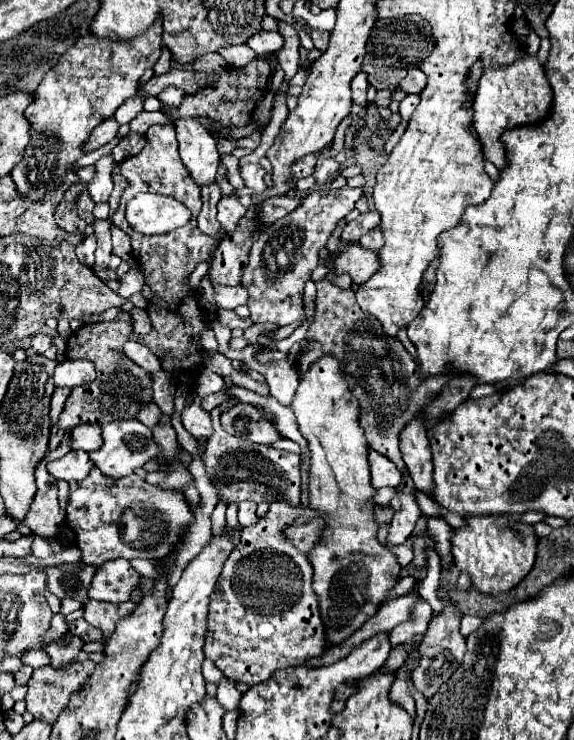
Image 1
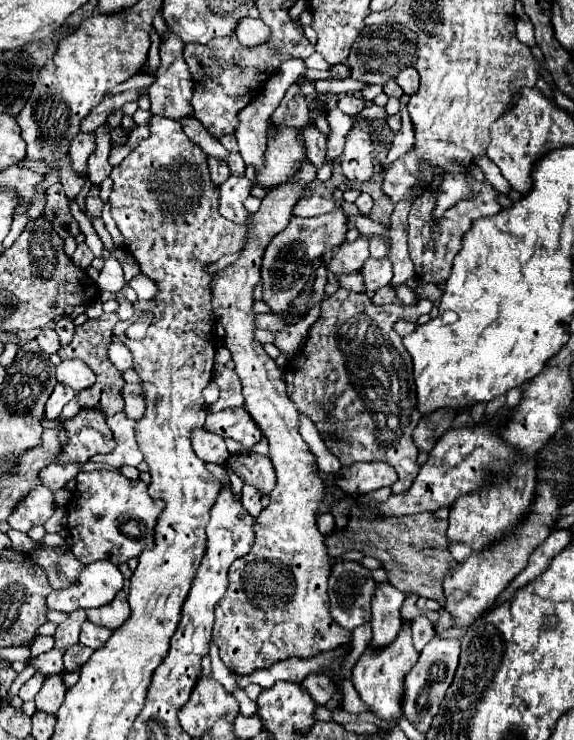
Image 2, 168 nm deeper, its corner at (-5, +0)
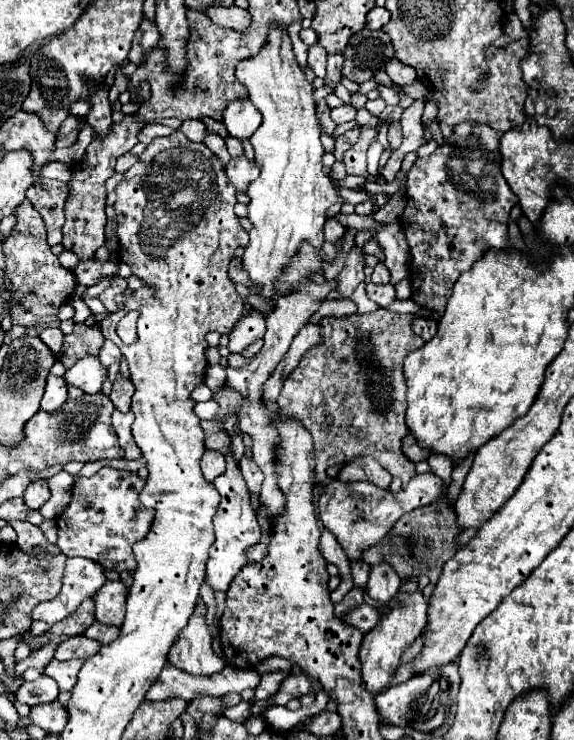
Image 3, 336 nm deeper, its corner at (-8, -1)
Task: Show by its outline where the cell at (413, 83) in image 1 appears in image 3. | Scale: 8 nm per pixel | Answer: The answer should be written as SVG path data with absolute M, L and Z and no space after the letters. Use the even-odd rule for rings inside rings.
M392 59L388 65L386 65L386 73L390 75L390 79L398 85L412 85L416 81L416 69L404 65L402 61L398 59Z

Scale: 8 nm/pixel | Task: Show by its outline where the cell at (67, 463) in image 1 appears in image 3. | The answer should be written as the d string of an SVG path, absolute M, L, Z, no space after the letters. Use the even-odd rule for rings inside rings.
M40 479L40 481L32 481L28 485L28 489L24 491L24 501L30 509L40 509L42 503L46 503L50 499L50 487L48 487L48 479Z

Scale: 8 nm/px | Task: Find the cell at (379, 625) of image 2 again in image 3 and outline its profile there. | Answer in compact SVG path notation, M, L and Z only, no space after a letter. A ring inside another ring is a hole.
M374 565L370 571L366 591L374 601L378 601L378 603L382 603L382 607L386 607L384 603L390 603L390 599L396 597L396 593L400 591L400 585L402 585L402 581L390 565Z

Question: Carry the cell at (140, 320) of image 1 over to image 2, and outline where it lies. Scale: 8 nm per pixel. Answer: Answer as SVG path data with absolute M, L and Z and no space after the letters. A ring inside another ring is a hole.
M123 290L115 292L115 298L117 298L117 302L119 302L119 308L117 308L117 316L119 316L121 320L129 320L129 318L133 316L133 304L131 304L131 302L125 298Z

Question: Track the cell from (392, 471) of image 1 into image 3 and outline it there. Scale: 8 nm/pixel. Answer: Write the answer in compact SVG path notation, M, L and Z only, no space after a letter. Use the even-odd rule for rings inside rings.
M360 457L352 463L348 463L346 467L342 467L342 471L338 473L340 481L368 481L380 489L388 489L392 475L372 457Z

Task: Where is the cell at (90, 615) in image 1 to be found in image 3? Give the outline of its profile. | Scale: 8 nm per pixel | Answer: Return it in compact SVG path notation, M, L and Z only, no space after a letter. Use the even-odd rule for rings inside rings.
M106 581L94 599L98 622L120 627L126 615L126 595L128 587L122 581Z

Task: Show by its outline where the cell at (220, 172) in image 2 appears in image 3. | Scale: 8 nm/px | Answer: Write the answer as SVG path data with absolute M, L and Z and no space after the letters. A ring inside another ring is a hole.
M210 133L210 135L204 139L204 145L208 145L208 149L220 159L222 165L228 165L228 161L232 159L230 153L228 153L228 149L226 149L224 139L220 139L218 135L212 135L212 133Z

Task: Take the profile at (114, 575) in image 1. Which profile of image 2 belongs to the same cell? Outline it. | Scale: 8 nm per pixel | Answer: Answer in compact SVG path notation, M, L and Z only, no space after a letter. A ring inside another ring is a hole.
M113 562L87 564L77 580L65 590L53 590L45 604L49 610L73 612L77 608L99 608L109 604L113 596L123 588L123 576Z

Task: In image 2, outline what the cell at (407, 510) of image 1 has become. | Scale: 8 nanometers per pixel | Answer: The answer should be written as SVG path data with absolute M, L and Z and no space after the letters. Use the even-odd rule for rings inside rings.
M339 288L333 296L321 302L321 308L323 308L321 318L309 328L305 344L285 368L287 396L297 404L301 414L313 420L327 450L339 458L341 466L373 460L387 462L397 472L397 482L391 486L391 490L405 492L419 468L417 464L419 452L413 444L411 432L421 420L421 414L417 412L417 394L413 388L413 362L409 360L409 352L405 352L405 346L401 342L403 338L393 330L393 326L399 320L417 322L419 316L431 312L433 302L421 300L419 304L413 306L403 304L377 306L365 294L355 294L345 288Z

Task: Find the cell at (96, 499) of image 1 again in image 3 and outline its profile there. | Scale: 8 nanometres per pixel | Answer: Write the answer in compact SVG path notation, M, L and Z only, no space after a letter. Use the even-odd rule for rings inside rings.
M112 467L100 469L94 477L78 477L72 489L72 501L56 519L58 547L66 557L86 557L98 561L106 569L118 573L132 571L136 559L132 543L144 537L152 525L152 509L140 505L140 491L144 479L138 473L120 471Z

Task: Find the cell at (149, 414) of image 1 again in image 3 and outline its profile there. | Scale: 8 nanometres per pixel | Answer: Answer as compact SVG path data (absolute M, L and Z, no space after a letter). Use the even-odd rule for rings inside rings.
M114 381L110 399L112 399L112 403L114 403L116 409L120 409L122 413L128 413L130 411L132 393L134 393L134 385L130 381Z

